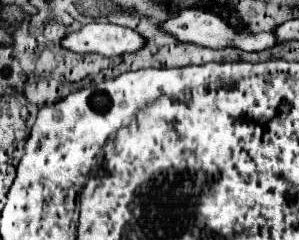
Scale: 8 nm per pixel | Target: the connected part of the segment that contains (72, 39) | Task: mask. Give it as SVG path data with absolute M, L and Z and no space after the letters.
M90 23L78 31L68 33L60 41L62 49L74 53L98 53L104 57L116 57L122 53L134 53L140 45L146 45L146 39L134 29L114 25L114 23Z

